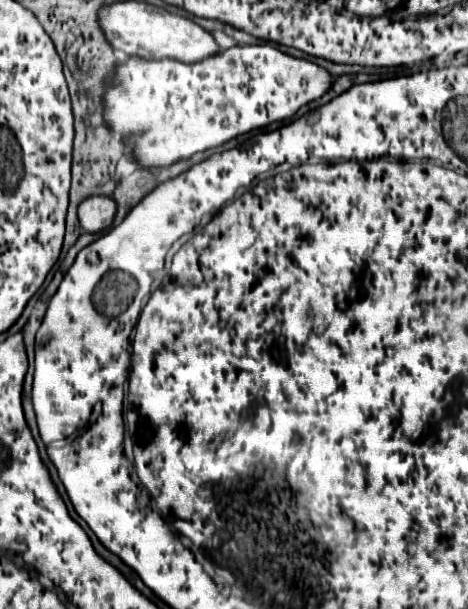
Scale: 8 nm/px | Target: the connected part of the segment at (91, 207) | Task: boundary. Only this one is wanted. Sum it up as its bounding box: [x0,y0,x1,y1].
[78,196,116,234]

